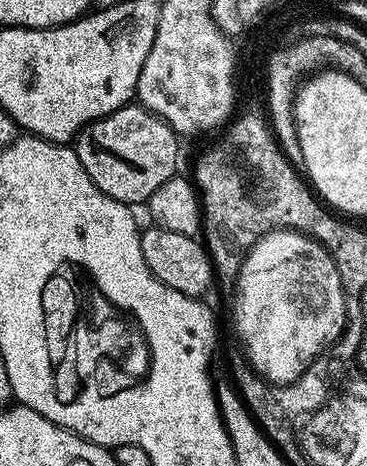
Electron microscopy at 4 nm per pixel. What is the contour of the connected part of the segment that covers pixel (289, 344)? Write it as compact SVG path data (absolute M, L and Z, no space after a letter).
M273 230L259 239L250 250L246 251L239 268L239 277L234 283L235 289L235 330L243 341L243 350L247 353L250 369L254 370L264 382L271 383L272 387L292 386L303 373L322 355L326 346L331 346L343 334L343 325L347 322L347 303L349 298L344 293L341 278L337 272L337 265L333 262L333 256L325 249L322 243L301 234L297 230Z

